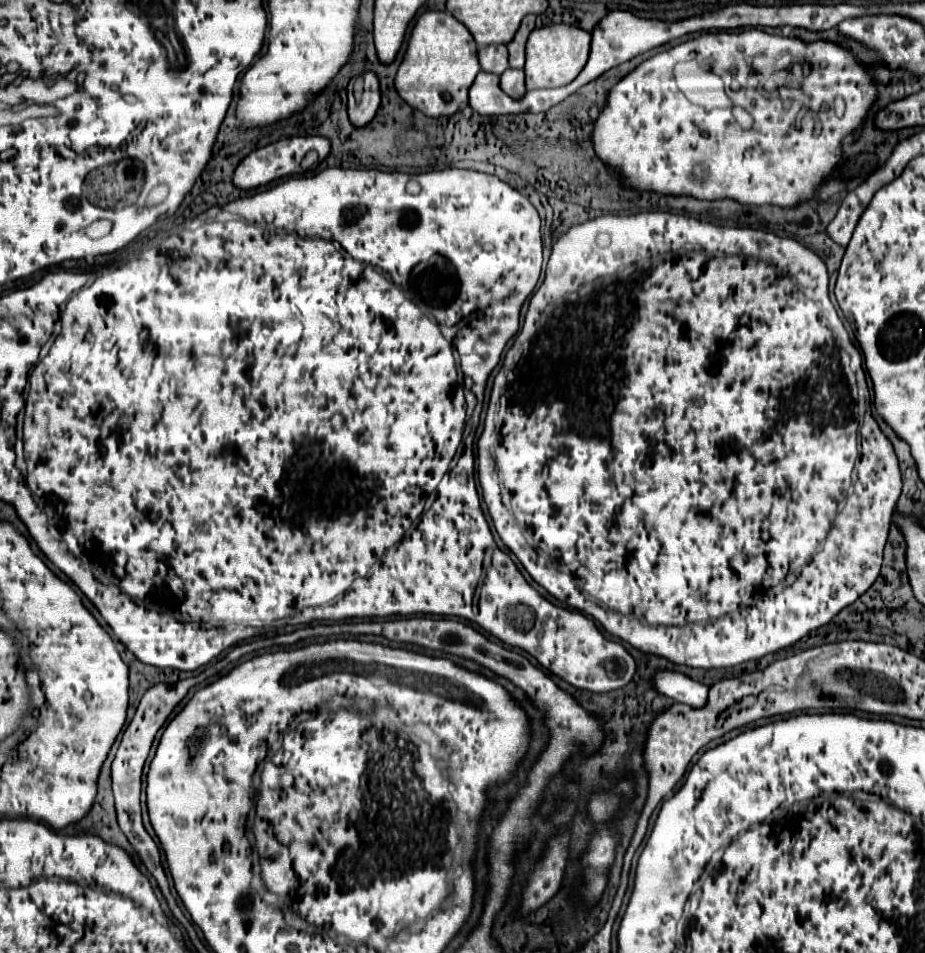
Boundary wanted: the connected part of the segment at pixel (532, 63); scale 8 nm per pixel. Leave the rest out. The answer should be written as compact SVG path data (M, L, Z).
M552 24L544 28L534 28L526 42L526 88L558 88L574 80L584 68L590 52L590 32L568 26L568 24Z

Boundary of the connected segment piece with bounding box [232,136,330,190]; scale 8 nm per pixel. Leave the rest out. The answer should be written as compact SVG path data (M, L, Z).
M308 136L308 138L284 138L280 142L274 142L274 144L268 144L264 148L258 148L254 152L250 152L236 168L234 176L232 176L232 182L236 188L240 190L252 190L252 188L258 188L258 186L264 186L276 178L284 178L284 176L290 176L290 174L302 174L304 172L304 160L310 152L316 152L318 154L318 162L322 162L328 152L330 152L330 142L326 138L320 138L320 136Z

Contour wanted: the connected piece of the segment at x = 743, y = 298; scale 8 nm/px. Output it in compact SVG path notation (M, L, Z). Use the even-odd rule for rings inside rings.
M642 212L642 214L634 214L634 216L600 216L600 218L588 220L584 224L572 226L552 246L552 254L550 254L550 260L546 266L544 282L529 300L524 326L516 334L516 340L514 340L510 354L512 354L514 362L512 362L512 366L508 366L508 362L506 362L494 380L492 398L490 398L490 406L488 406L486 420L484 420L484 432L478 440L478 480L480 480L482 492L484 492L484 502L488 504L496 532L500 534L502 542L518 556L518 560L522 562L526 572L542 588L546 588L556 600L568 604L574 610L580 610L580 612L592 616L612 636L632 644L634 648L638 648L642 652L664 656L664 658L672 660L674 664L686 664L692 668L706 668L706 670L708 668L732 668L736 664L742 664L748 660L758 660L766 654L772 654L776 650L792 646L808 632L828 624L842 608L856 602L878 578L880 566L882 566L882 550L884 550L884 544L888 538L888 528L892 522L892 514L894 514L898 496L902 492L900 468L898 468L898 460L896 460L892 444L880 432L876 420L872 418L866 374L862 370L862 356L856 350L856 346L852 344L842 320L838 318L838 314L832 308L832 302L828 298L826 264L810 248L798 244L796 240L778 238L776 234L762 232L762 230L710 226L710 222L700 222L694 218L684 218L684 216L676 216L676 214L664 214L664 212ZM618 268L626 270L626 282L622 280L622 276L608 276L608 274L614 274ZM614 434L616 434L616 474L614 474Z

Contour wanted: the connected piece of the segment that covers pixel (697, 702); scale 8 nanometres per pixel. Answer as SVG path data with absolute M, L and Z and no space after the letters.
M664 668L656 670L652 676L652 686L658 694L668 696L674 702L688 704L692 708L704 706L706 698L708 698L708 686L704 686L676 670L664 670Z

